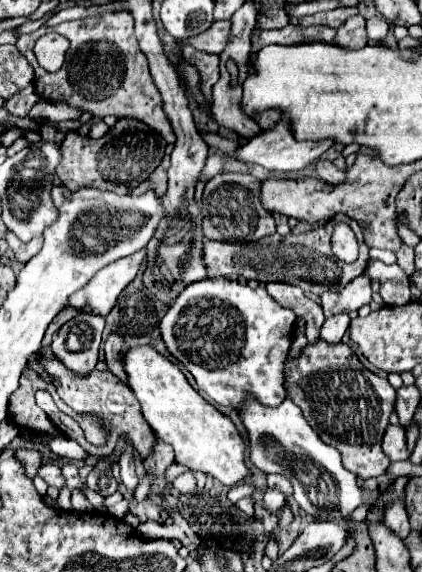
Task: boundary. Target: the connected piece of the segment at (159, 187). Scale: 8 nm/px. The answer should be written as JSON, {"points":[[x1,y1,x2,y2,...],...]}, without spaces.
{"points":[[166,156,162,160,162,164,150,174,150,178,146,182,142,182,138,188,134,188,132,194,138,196,138,194,144,194,146,190,154,190,156,196,162,196,166,192,166,170,168,170,168,166,170,166,170,158]]}

